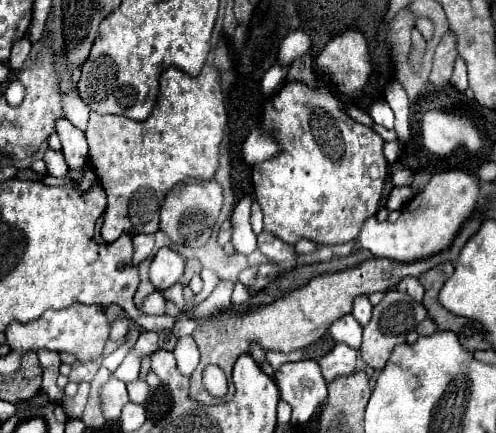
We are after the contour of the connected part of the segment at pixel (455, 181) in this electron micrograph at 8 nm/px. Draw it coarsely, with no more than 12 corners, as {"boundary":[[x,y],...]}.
{"boundary":[[434,173],[396,223],[364,221],[354,251],[414,263],[452,247],[480,181]]}

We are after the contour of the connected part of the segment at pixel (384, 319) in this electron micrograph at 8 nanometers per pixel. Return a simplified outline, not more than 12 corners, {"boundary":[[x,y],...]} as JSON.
{"boundary":[[388,291],[364,327],[360,357],[382,369],[426,309]]}

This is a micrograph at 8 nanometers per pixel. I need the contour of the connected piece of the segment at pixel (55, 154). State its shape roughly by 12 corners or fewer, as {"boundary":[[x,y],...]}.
{"boundary":[[46,149],[48,173],[62,177],[68,171],[62,151]]}

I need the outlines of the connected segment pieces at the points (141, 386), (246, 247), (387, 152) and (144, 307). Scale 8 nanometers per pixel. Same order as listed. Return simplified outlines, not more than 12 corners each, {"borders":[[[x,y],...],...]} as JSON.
{"borders":[[[142,379],[128,383],[132,403],[144,403],[152,389]],[[250,197],[238,201],[230,219],[232,245],[248,255],[257,249],[250,225]],[[384,143],[384,156],[388,164],[399,159],[402,144]],[[160,291],[146,295],[138,313],[164,315],[164,297]]]}

